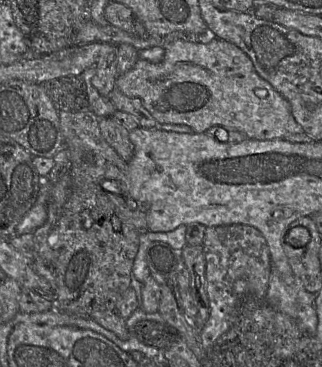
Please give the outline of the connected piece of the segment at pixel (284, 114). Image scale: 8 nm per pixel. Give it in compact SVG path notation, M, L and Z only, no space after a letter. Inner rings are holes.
M216 37L201 38L198 41L183 41L175 40L164 43L164 58L160 63L151 63L147 60L138 59L134 67L122 75L118 75L116 79L116 89L120 90L129 98L140 99L146 110L154 117L160 124L177 124L189 126L194 133L205 133L209 128L220 126L226 130L235 130L243 133L247 139L252 140L272 140L283 139L289 134L304 133L303 128L296 122L288 101L277 92L266 80L261 78L256 72L251 59L236 45L224 41Z

